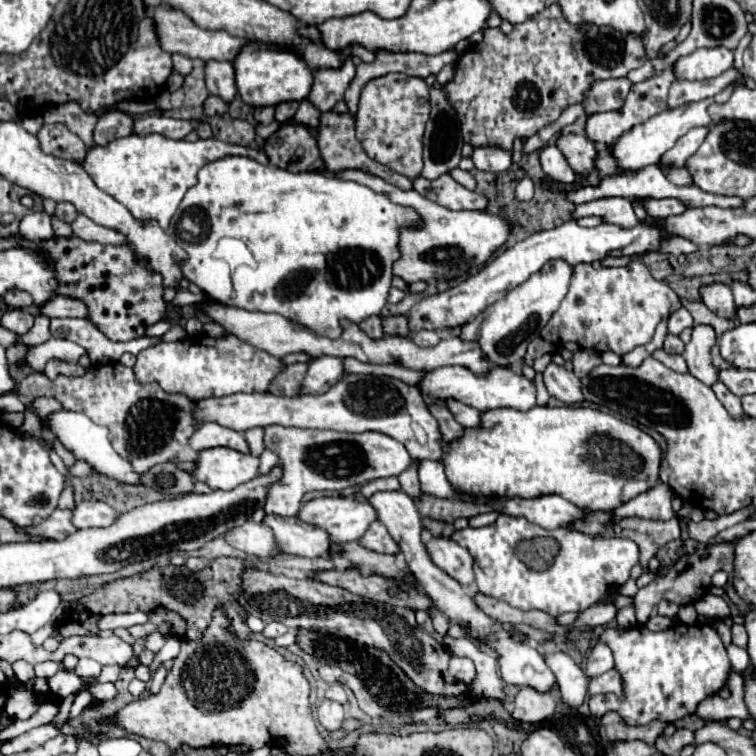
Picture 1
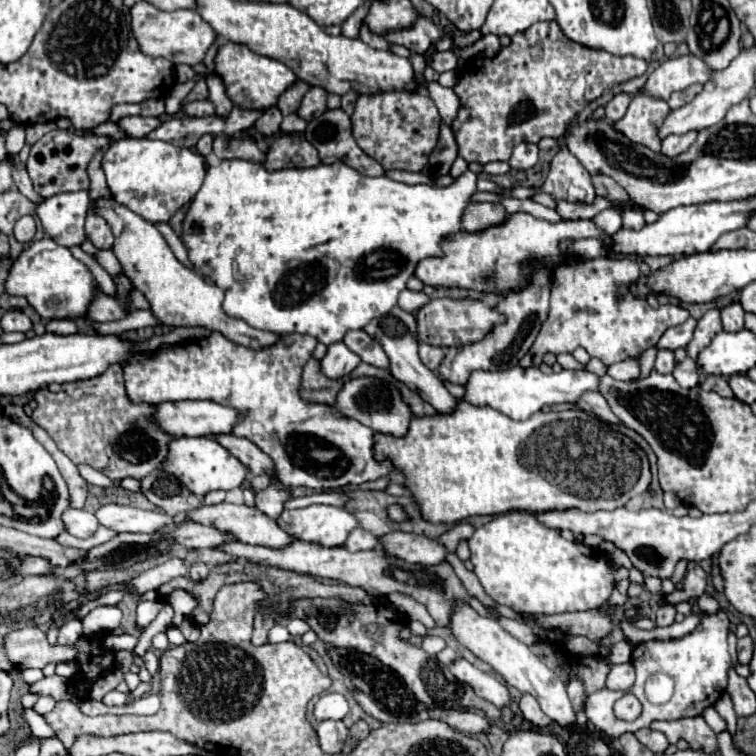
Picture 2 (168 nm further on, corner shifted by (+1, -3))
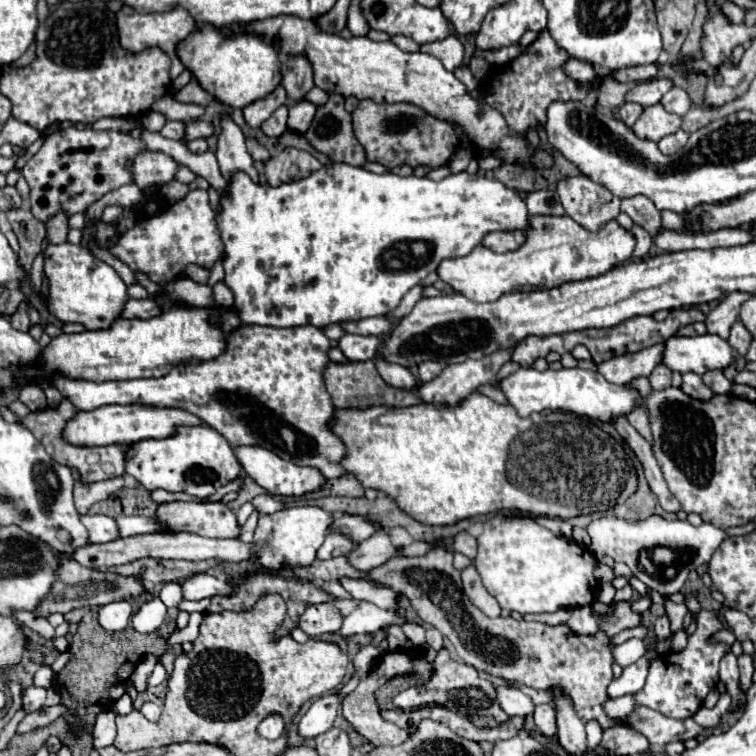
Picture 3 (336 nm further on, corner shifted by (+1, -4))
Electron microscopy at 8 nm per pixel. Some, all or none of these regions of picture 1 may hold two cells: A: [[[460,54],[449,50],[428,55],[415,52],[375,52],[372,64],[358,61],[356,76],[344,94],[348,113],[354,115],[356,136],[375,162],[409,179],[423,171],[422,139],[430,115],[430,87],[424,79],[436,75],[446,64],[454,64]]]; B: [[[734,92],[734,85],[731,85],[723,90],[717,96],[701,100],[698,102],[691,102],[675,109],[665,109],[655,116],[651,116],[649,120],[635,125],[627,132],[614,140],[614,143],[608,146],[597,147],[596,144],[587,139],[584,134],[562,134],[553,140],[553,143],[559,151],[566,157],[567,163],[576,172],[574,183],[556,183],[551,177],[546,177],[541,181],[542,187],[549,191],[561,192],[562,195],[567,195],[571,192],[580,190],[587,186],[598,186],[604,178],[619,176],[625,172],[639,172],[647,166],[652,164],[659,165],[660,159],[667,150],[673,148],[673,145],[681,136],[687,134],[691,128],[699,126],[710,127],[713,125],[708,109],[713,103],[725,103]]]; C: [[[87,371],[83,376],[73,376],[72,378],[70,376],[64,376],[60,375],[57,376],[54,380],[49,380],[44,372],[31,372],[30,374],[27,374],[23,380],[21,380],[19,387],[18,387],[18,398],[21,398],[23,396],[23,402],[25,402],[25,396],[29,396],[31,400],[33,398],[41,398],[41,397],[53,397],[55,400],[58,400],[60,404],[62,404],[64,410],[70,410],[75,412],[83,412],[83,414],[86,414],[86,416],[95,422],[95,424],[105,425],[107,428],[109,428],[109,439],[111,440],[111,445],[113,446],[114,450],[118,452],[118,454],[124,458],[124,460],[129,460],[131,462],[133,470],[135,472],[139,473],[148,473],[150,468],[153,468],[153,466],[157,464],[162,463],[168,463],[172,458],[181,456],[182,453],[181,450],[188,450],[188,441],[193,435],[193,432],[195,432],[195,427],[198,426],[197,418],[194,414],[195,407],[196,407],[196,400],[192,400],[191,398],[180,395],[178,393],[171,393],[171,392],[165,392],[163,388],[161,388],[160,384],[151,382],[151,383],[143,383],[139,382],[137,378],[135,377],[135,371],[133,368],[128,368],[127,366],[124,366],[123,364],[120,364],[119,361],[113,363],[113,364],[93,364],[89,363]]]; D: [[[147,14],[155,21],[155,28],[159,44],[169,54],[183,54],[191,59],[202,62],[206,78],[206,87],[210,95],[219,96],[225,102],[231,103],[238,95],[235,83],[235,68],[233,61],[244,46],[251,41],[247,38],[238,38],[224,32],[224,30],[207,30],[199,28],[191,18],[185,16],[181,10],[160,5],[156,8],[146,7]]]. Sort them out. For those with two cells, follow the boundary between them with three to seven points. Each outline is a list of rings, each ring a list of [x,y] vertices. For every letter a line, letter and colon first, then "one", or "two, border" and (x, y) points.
A: two, border (423, 79), (393, 71), (371, 79), (360, 90), (355, 115)
B: two, border (597, 147), (597, 156), (593, 160), (593, 168), (588, 173), (576, 173)
C: one
D: two, border (231, 61), (211, 59), (203, 64)

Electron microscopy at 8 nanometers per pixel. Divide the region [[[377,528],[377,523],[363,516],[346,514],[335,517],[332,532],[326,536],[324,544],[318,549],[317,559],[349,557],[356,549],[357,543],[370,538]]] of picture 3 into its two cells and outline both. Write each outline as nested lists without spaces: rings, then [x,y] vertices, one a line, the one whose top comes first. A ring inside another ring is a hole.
[[[346,514],[335,517],[332,532],[342,533],[359,543],[370,538],[377,528],[377,523],[371,522],[363,516]]]
[[[331,532],[326,536],[324,544],[318,549],[317,559],[336,558],[338,556],[347,556],[356,549],[357,543],[348,536],[339,532]]]

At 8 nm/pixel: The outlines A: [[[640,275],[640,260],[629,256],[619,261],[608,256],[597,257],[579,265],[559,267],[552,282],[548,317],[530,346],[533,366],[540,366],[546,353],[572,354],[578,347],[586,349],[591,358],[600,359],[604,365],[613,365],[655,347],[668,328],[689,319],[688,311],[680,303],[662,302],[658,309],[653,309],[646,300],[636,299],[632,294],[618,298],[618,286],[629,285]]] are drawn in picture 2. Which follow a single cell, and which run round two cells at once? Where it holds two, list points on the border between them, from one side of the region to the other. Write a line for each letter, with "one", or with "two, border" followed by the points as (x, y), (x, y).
A: one

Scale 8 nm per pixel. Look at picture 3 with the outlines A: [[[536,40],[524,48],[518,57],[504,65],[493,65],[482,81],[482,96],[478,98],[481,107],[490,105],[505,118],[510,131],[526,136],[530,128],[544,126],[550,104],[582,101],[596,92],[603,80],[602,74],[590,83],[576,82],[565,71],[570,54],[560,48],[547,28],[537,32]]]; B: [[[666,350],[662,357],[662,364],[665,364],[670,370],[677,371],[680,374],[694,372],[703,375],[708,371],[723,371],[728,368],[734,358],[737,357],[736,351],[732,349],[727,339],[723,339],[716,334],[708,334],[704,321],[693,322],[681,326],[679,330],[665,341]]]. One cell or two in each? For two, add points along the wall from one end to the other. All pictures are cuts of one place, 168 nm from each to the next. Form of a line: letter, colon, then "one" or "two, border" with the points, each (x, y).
A: one
B: two, border (706, 333), (693, 336), (672, 335)

